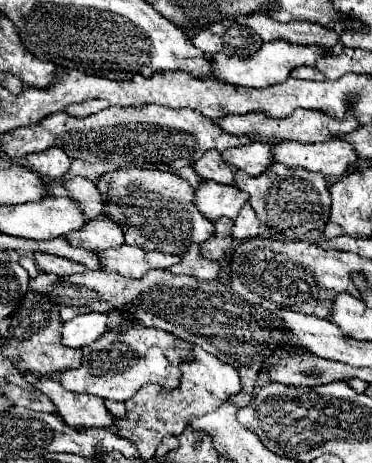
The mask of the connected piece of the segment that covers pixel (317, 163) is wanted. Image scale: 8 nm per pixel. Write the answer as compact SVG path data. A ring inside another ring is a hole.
M332 136L320 144L282 142L272 146L274 162L286 166L302 166L322 176L342 176L356 162L356 154L346 140Z

